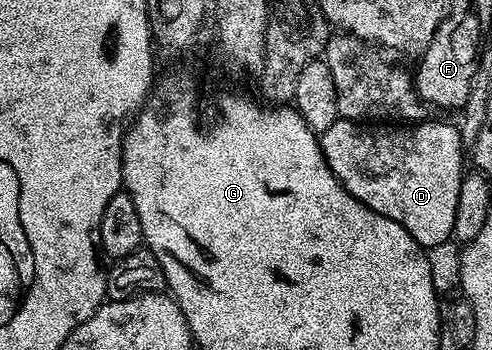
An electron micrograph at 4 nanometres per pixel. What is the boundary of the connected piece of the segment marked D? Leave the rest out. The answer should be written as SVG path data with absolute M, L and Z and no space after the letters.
M340 117L332 125L328 125L326 131L321 132L320 142L322 145L322 152L328 161L328 165L332 169L332 173L338 178L338 182L344 185L344 189L348 189L348 193L352 193L352 197L356 197L368 209L372 209L376 213L380 213L384 217L396 221L404 229L408 229L408 233L418 244L420 244L420 246L422 246L423 249L429 249L432 246L440 245L442 242L449 240L451 236L453 236L457 202L460 196L461 181L464 176L464 169L462 169L462 154L464 154L462 132L457 126L455 126L455 124L453 127L450 123L441 123L440 120L430 117L414 126L367 125L362 121L343 119Z

